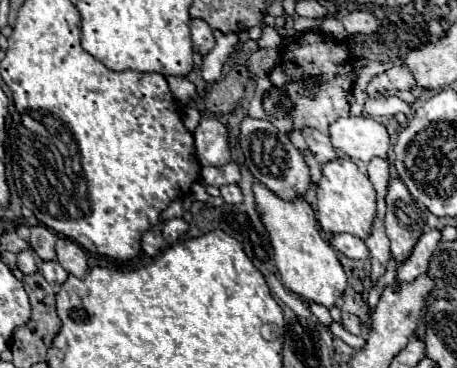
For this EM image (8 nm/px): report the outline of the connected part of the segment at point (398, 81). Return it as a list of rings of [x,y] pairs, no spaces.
[[[395,64],[393,68],[377,74],[365,88],[369,98],[385,98],[385,90],[415,90],[417,82],[405,64]]]

